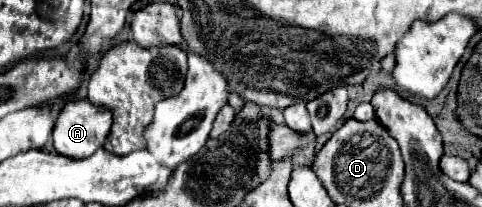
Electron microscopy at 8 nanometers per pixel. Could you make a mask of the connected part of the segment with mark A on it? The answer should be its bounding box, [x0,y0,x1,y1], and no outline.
[52,100,112,160]

